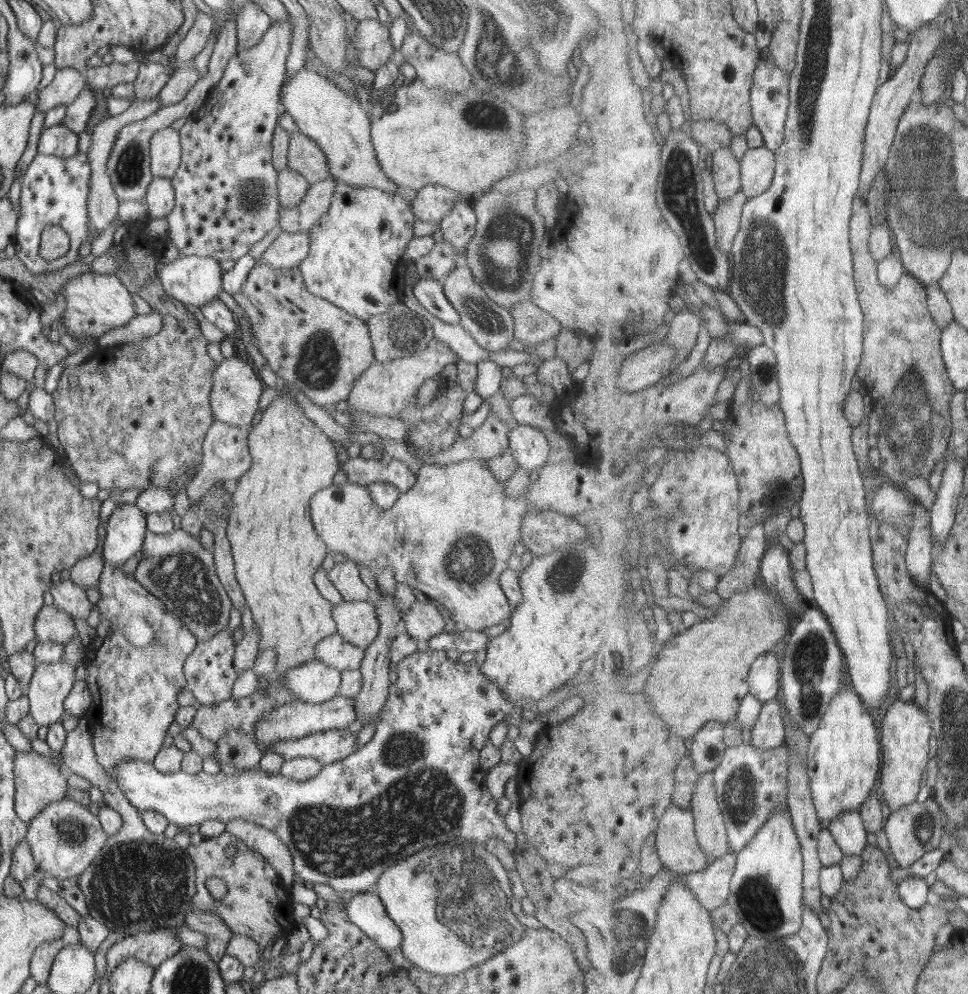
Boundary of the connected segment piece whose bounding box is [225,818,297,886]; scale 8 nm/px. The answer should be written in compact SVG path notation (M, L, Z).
M234 818L226 823L225 832L241 842L246 847L258 854L264 856L266 860L275 868L276 874L280 876L284 886L290 886L296 879L292 854L272 830L262 828L254 822L246 822L242 818Z

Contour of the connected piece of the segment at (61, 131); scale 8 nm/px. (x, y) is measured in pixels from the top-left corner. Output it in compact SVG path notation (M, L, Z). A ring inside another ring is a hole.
M63 125L44 127L38 138L37 152L68 158L78 152L78 135Z

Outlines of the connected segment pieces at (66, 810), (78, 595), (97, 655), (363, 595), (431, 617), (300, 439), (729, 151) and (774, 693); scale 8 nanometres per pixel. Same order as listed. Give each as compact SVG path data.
M64 798L52 801L29 822L24 839L30 845L36 868L52 877L65 879L80 876L104 848L107 837L98 816L90 813L87 806Z
M59 581L52 584L50 592L54 597L54 605L73 618L87 619L93 605L90 604L85 589L70 581Z
M104 562L97 588L102 595L97 603L100 623L95 628L97 634L88 644L88 652L84 658L86 686L93 696L93 704L88 708L87 717L93 731L96 760L113 780L114 774L118 772L116 766L122 758L140 760L146 764L152 764L155 760L180 707L176 694L186 687L184 662L198 640L180 617L145 590L136 581L134 573L125 574L122 566Z
M354 561L335 563L334 567L327 573L333 586L343 597L343 601L370 601L373 593L360 579L360 570Z
M414 600L412 607L404 613L402 618L403 631L417 642L430 642L433 636L441 633L445 627L445 618L442 613L420 600Z
M280 382L281 391L272 403L264 409L260 422L249 427L248 447L251 466L234 483L231 492L231 515L228 517L227 538L234 560L236 580L246 598L246 605L252 612L256 630L260 634L259 652L272 648L276 652L274 684L284 686L284 674L290 668L302 666L316 659L316 644L337 632L332 618L332 604L322 597L315 586L314 574L322 566L327 554L327 545L313 528L309 511L310 498L322 488L333 484L333 477L340 470L340 461L332 441L316 423L304 414L288 389Z
M722 147L711 154L714 162L711 172L721 199L730 199L745 190L743 164L733 147Z
M776 651L762 655L752 667L752 694L765 703L778 698L783 688L783 667Z

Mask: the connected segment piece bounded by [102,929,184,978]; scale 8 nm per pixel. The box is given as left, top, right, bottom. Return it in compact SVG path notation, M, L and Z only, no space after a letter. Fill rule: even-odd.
M172 929L152 932L138 931L133 936L119 939L107 952L106 970L102 976L110 978L127 959L135 959L156 970L162 962L177 954L183 944L178 938L178 933Z

